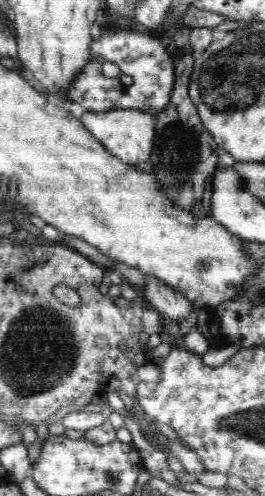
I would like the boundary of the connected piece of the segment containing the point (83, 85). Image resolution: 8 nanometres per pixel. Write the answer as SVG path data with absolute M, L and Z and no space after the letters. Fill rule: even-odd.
M119 29L118 31L103 32L98 41L91 42L91 56L86 68L74 81L72 88L68 90L68 101L80 104L87 109L87 112L108 112L111 110L135 109L155 116L157 112L163 112L163 108L169 106L171 102L171 92L175 86L175 64L161 41L161 32L140 32L129 29ZM105 62L115 63L121 69L120 75L114 78L106 78L102 72L102 65Z

